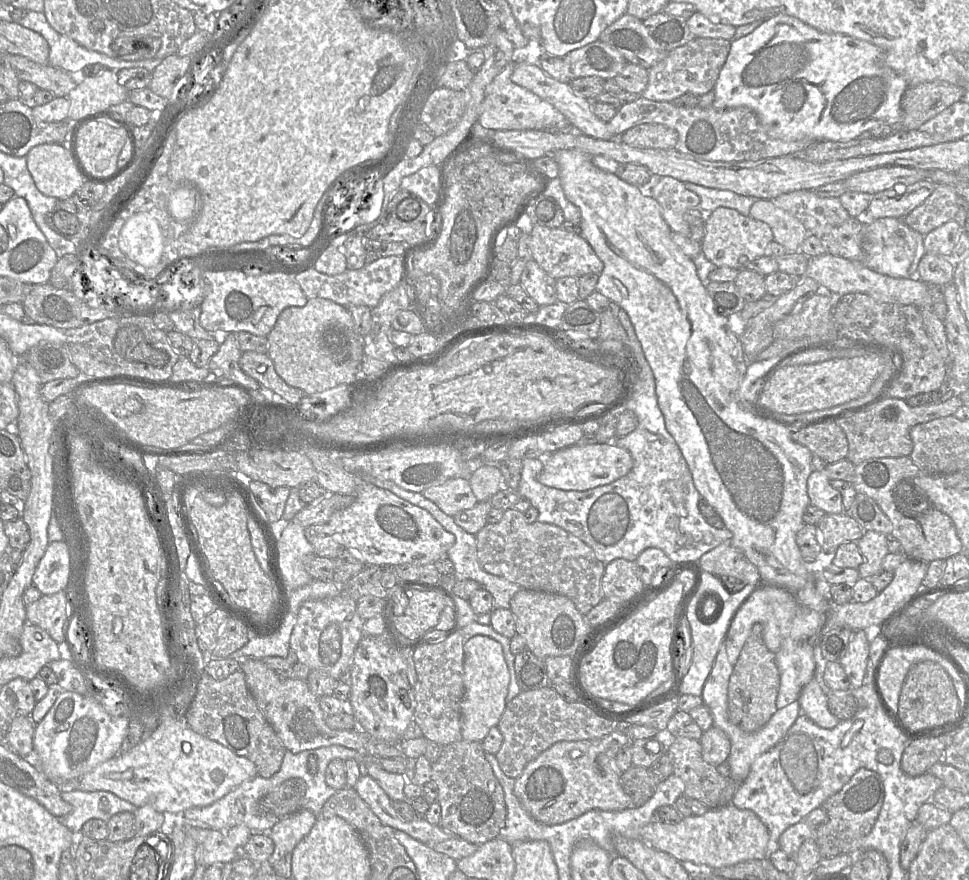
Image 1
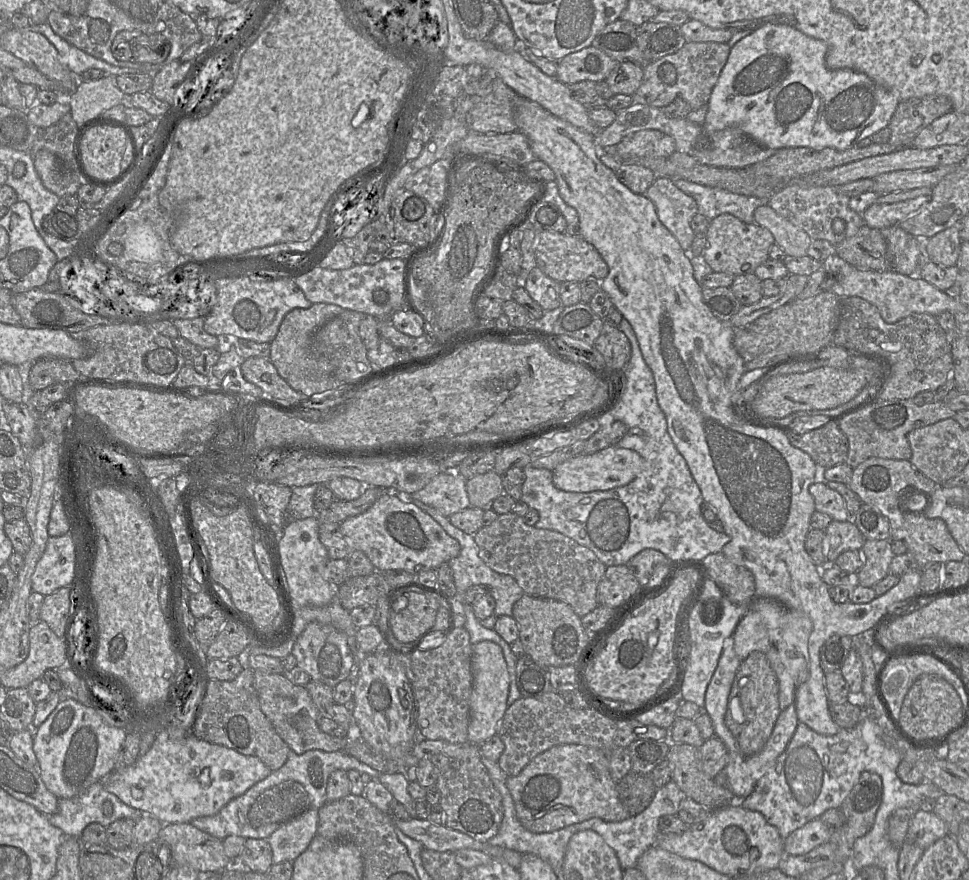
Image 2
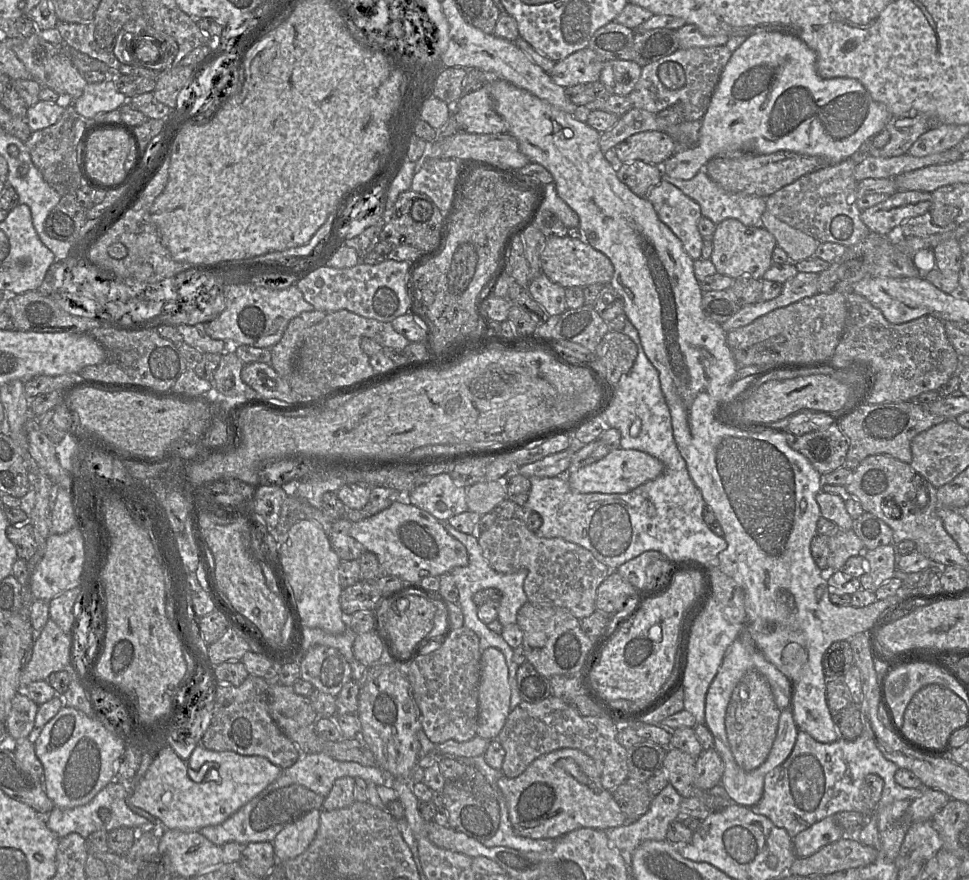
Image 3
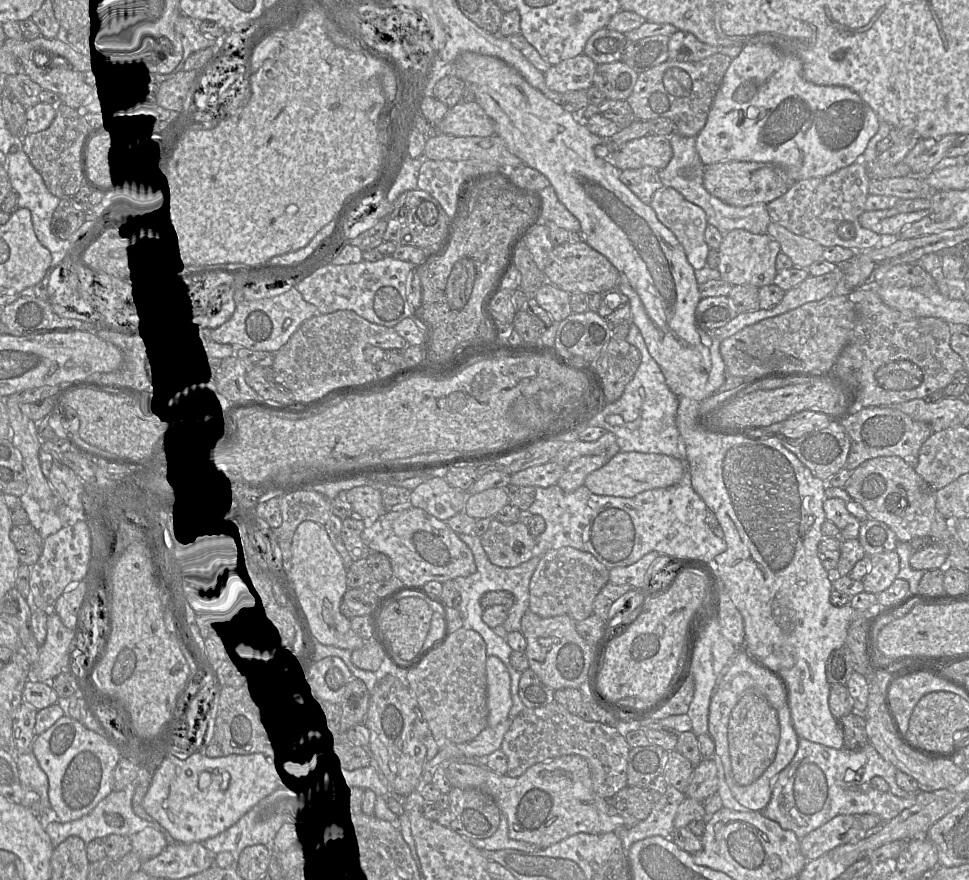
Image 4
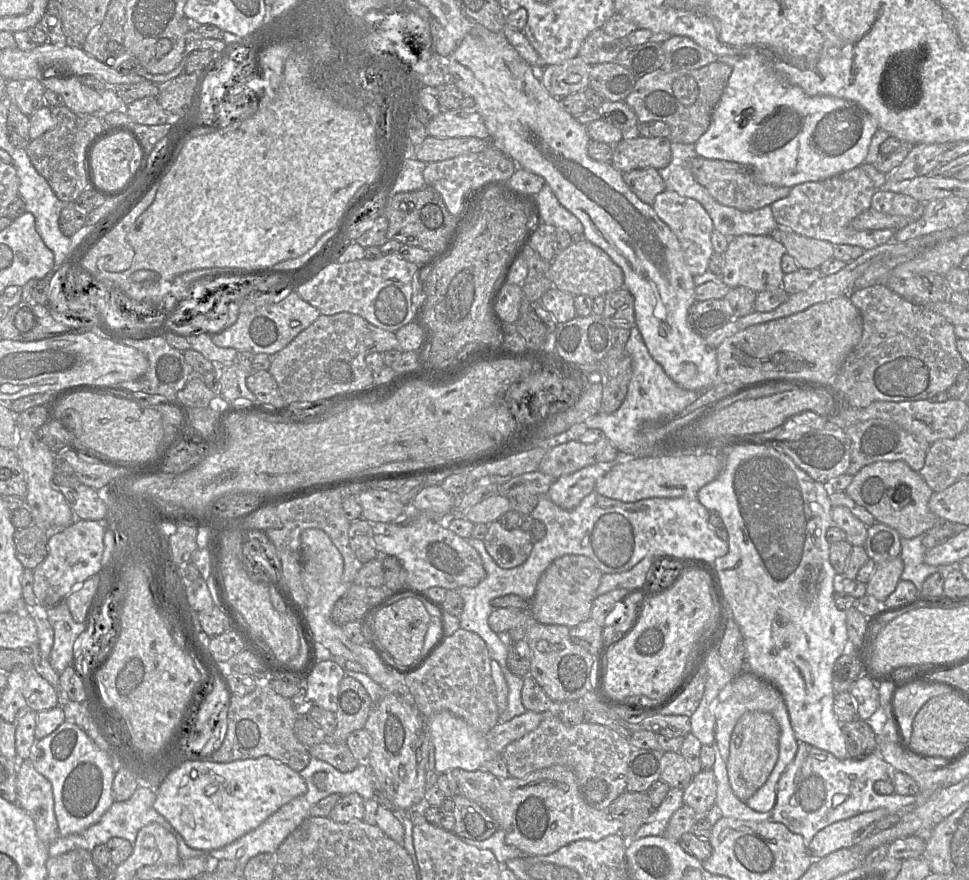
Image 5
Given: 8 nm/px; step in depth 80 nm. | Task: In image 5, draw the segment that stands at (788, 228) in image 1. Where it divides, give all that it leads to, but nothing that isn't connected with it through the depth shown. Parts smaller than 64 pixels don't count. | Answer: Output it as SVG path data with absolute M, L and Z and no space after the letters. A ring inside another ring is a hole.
M778 227L771 235L783 244L787 254L794 258L800 268L819 268L828 259L833 258L834 245L825 241L801 234L797 234L788 228Z

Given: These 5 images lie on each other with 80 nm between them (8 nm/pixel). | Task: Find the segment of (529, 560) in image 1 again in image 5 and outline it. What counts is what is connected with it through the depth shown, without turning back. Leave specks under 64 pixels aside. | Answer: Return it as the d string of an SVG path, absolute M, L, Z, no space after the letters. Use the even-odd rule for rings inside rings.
M498 520L488 524L483 542L495 563L503 569L523 564L530 556L534 545L530 532L520 528L505 529ZM567 554L555 559L539 578L533 599L528 600L530 615L542 624L567 627L588 620L602 575L602 571L587 556Z

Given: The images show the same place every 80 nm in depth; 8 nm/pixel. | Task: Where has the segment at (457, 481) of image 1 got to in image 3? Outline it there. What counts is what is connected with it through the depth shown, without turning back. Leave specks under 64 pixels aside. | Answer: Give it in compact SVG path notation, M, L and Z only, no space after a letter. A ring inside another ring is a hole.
M449 473L437 474L413 489L409 501L439 521L468 510L466 488L456 484Z

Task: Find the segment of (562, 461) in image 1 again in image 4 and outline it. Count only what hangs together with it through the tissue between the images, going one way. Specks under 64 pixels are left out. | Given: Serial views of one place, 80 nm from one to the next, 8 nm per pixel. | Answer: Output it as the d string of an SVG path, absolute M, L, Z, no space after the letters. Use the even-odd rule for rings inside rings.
M619 451L604 466L588 474L584 486L596 495L631 498L646 490L665 488L680 483L686 470L686 461L672 456Z

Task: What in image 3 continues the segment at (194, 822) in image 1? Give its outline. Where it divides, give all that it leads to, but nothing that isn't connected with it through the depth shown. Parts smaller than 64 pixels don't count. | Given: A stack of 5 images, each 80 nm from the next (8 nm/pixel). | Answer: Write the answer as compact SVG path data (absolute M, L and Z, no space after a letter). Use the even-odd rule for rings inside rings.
M300 751L297 762L286 769L261 793L242 806L221 824L199 830L210 842L223 846L228 842L247 845L251 842L271 842L285 827L311 810L323 810L325 797L335 780L342 777L362 778L376 786L384 785L382 770L378 766L367 767L356 762L337 761L326 753L305 754Z

